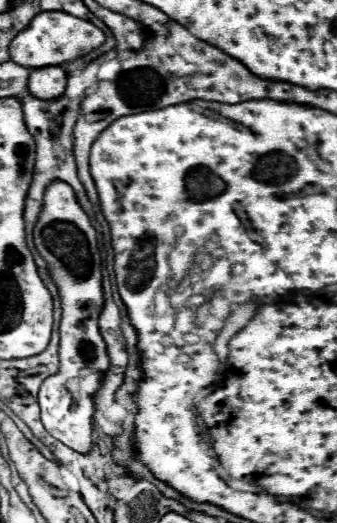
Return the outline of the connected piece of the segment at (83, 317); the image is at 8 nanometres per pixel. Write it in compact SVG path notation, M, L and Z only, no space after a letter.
M54 180L46 186L42 212L34 226L34 246L46 260L48 274L56 282L62 302L58 348L60 368L54 376L48 376L42 382L38 394L42 424L56 440L76 452L86 454L92 448L92 398L100 388L104 372L110 368L110 356L98 328L98 314L104 306L102 258L98 252L98 238L70 184Z

